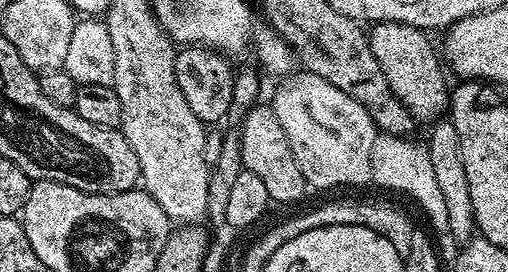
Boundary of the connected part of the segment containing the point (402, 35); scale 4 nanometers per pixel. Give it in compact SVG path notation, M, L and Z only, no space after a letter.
M396 21L373 24L368 34L372 54L376 57L376 61L380 61L380 69L384 69L384 77L388 77L392 93L396 93L396 97L405 105L408 113L418 121L441 120L450 106L451 88L446 87L447 72L444 70L439 52L438 55L434 52L433 41L426 36L429 34L421 27L404 25Z

